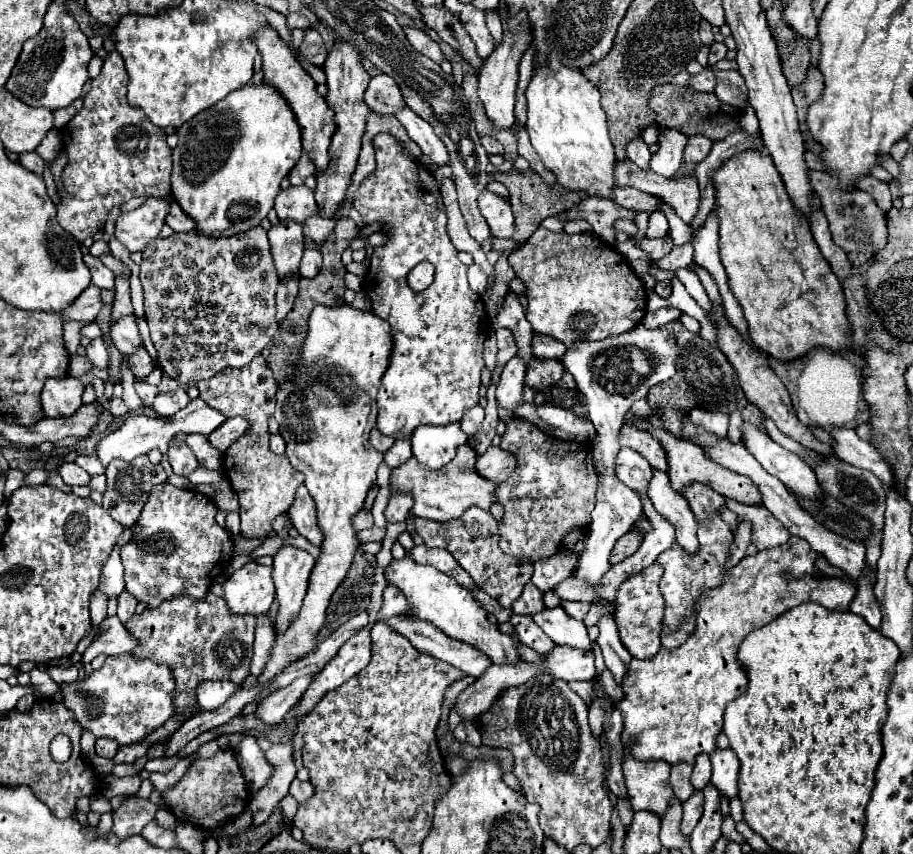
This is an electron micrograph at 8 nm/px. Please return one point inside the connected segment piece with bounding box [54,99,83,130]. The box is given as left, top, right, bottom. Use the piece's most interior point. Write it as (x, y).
(62, 116)

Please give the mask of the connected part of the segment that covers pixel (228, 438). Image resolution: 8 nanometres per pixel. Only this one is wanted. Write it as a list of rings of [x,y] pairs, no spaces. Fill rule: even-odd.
[[[229,418],[225,420],[215,432],[209,434],[209,442],[219,450],[225,452],[245,430],[249,428],[249,422],[245,418]]]

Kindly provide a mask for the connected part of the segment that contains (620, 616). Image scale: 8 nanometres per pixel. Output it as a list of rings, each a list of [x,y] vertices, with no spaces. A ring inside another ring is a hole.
[[[659,562],[643,568],[639,574],[631,574],[619,588],[613,600],[615,622],[619,628],[619,638],[633,658],[653,658],[661,648],[661,620],[663,620],[663,596],[659,592],[659,580],[663,576],[663,566]]]

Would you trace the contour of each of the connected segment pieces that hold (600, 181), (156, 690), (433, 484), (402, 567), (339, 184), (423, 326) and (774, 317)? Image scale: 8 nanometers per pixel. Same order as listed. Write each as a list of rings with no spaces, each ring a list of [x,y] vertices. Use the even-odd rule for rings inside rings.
[[[535,68],[533,78],[525,90],[527,96],[527,124],[525,130],[529,132],[531,144],[539,158],[543,160],[545,168],[551,170],[557,176],[557,184],[563,186],[565,190],[573,192],[583,192],[583,194],[593,194],[593,196],[603,196],[609,198],[611,192],[617,188],[615,180],[615,152],[613,144],[607,134],[607,118],[605,112],[599,104],[599,92],[585,80],[581,70],[575,68],[559,68],[557,72],[551,72],[549,68]]]
[[[129,654],[109,656],[99,670],[93,670],[83,680],[61,684],[63,704],[73,712],[75,722],[97,738],[111,738],[119,746],[143,742],[153,730],[163,726],[173,712],[175,680],[167,664],[137,660]]]
[[[467,444],[457,448],[457,456],[439,470],[425,470],[417,464],[415,458],[409,458],[405,464],[391,470],[391,482],[389,482],[391,494],[395,492],[411,494],[413,496],[411,514],[431,520],[453,520],[461,516],[461,512],[469,506],[479,506],[483,510],[489,510],[489,506],[495,502],[495,494],[493,494],[495,484],[481,478],[475,472],[475,460],[477,454]]]
[[[405,556],[401,560],[391,560],[391,564],[383,570],[387,586],[395,586],[403,592],[409,612],[421,620],[427,620],[441,628],[449,638],[473,644],[487,656],[491,656],[493,662],[517,662],[519,656],[515,652],[515,640],[511,636],[505,636],[497,630],[495,624],[489,622],[489,614],[481,604],[471,596],[471,592],[463,586],[459,586],[451,576],[445,576],[433,566],[417,564],[411,556]]]
[[[343,40],[335,42],[333,52],[327,56],[323,64],[325,76],[327,76],[327,106],[335,112],[335,134],[331,138],[331,148],[329,148],[329,166],[325,170],[319,170],[315,174],[317,188],[315,188],[315,200],[319,206],[319,216],[321,218],[331,218],[335,220],[339,216],[341,206],[345,206],[345,194],[351,184],[351,176],[357,166],[359,150],[361,150],[361,136],[365,132],[365,118],[367,118],[367,104],[363,102],[363,92],[365,84],[369,84],[369,74],[361,66],[361,56],[359,52],[351,46],[345,44]]]
[[[377,134],[373,138],[377,168],[361,182],[353,196],[353,208],[361,214],[365,224],[381,222],[385,244],[373,250],[369,270],[365,274],[365,294],[371,300],[371,312],[391,324],[393,348],[389,366],[381,378],[377,392],[377,428],[391,438],[405,438],[421,424],[451,424],[461,420],[461,412],[479,402],[479,384],[483,364],[483,342],[489,334],[489,316],[479,294],[467,284],[467,266],[457,258],[457,250],[451,244],[445,224],[447,212],[441,200],[439,184],[433,174],[413,160],[401,142],[391,134]],[[419,262],[431,262],[435,266],[435,280],[431,288],[413,292],[407,286],[407,274]]]
[[[745,150],[723,162],[721,168],[711,172],[715,186],[715,214],[719,218],[719,254],[725,266],[729,288],[743,308],[749,324],[749,338],[769,356],[779,360],[795,360],[809,352],[813,346],[827,346],[843,350],[851,346],[849,320],[845,316],[845,296],[837,276],[831,272],[829,262],[819,252],[809,222],[795,210],[781,174],[773,158],[763,156],[759,150]]]

